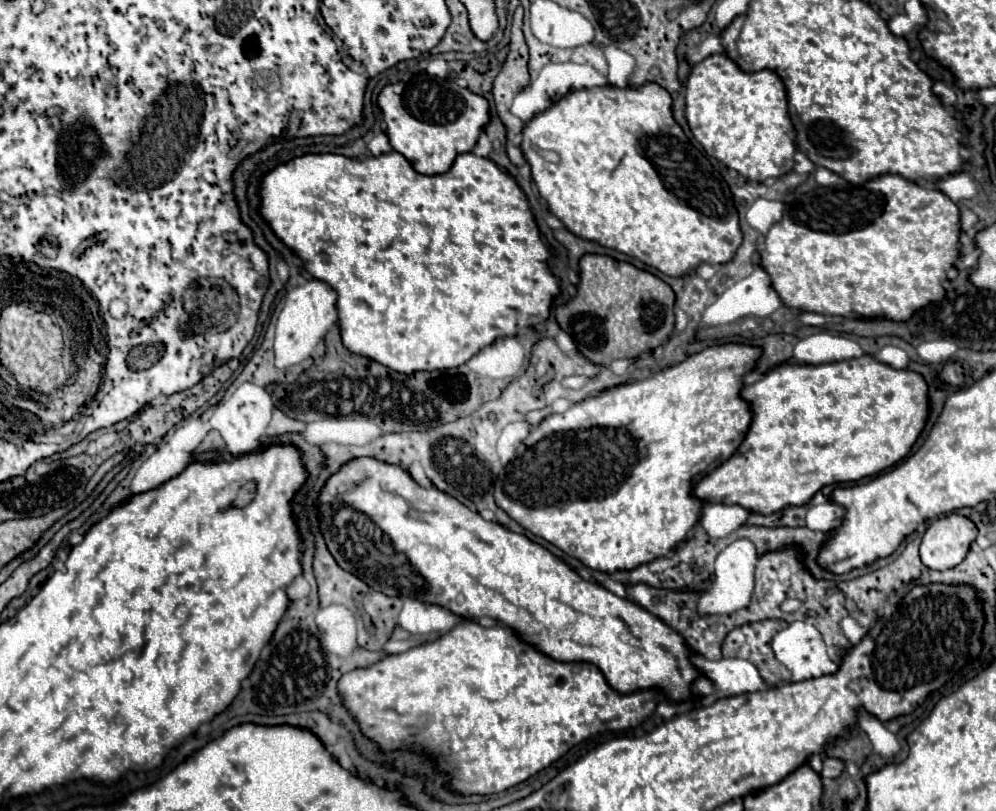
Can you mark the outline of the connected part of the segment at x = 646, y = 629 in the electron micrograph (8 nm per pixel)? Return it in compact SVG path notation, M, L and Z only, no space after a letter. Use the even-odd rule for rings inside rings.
M371 458L351 460L351 464L345 464L337 474L333 474L329 478L327 486L321 492L319 506L321 506L321 512L323 512L321 532L325 536L325 542L327 542L329 550L331 550L331 554L335 556L337 564L343 570L359 576L371 588L375 588L375 590L379 590L379 592L383 592L387 596L401 596L403 594L403 596L409 596L409 598L415 598L415 600L421 600L421 602L439 604L443 608L447 608L447 610L451 608L451 612L455 612L459 616L473 618L473 620L479 620L481 616L491 616L491 618L499 620L501 624L505 624L509 628L515 628L515 632L523 632L523 636L527 636L527 640L531 640L531 644L539 644L539 650L541 652L547 652L547 656L551 656L553 660L563 660L563 662L591 662L591 664L595 664L607 676L607 682L611 684L611 688L615 688L617 692L637 692L641 688L651 688L653 686L653 688L661 688L673 700L679 700L681 702L681 700L689 698L689 686L691 686L691 682L695 680L695 676L699 672L687 660L689 648L687 648L683 636L679 636L673 628L669 628L665 622L661 622L657 616L649 614L647 610L643 610L635 602L631 602L627 598L621 598L621 596L615 596L613 592L609 592L607 588L603 588L599 584L593 584L593 582L583 580L563 560L555 558L549 550L545 550L543 546L531 542L527 536L515 534L515 532L507 530L501 524L493 524L493 522L483 520L477 512L471 512L467 506L459 504L455 498L439 492L437 488L431 488L431 490L421 488L399 466L383 464L383 462L371 460Z

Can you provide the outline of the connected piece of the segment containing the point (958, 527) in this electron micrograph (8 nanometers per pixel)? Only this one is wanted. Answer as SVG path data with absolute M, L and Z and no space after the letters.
M959 514L937 518L921 540L921 562L931 570L949 570L957 566L975 540L975 524Z

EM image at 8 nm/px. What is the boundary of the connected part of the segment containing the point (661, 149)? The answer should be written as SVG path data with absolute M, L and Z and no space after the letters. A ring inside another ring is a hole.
M649 82L641 88L603 86L603 88L569 92L567 96L559 98L557 104L551 104L545 112L537 114L535 118L531 118L525 124L521 148L523 148L523 154L529 162L529 166L531 166L531 174L533 174L533 180L537 184L539 194L545 198L545 202L549 204L549 210L567 226L569 232L573 232L575 236L581 236L585 240L593 240L605 248L617 250L625 256L637 258L643 264L653 266L667 276L683 278L687 274L693 274L701 264L727 264L727 262L731 262L737 248L743 242L743 232L739 226L739 214L735 208L735 200L733 200L733 194L731 194L727 182L711 166L707 156L703 156L697 148L693 148L693 144L689 142L689 138L685 136L681 126L675 122L671 106L673 106L673 98L669 96L669 92L665 88L661 88L659 84L653 84L653 82Z

